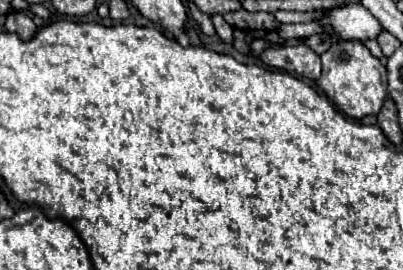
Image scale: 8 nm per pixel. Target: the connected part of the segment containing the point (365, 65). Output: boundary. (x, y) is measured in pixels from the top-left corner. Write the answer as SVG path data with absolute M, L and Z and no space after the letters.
M339 40L327 52L321 54L323 74L317 86L327 94L327 98L349 118L361 120L363 116L377 114L387 96L387 70L371 56L371 52L357 40Z

